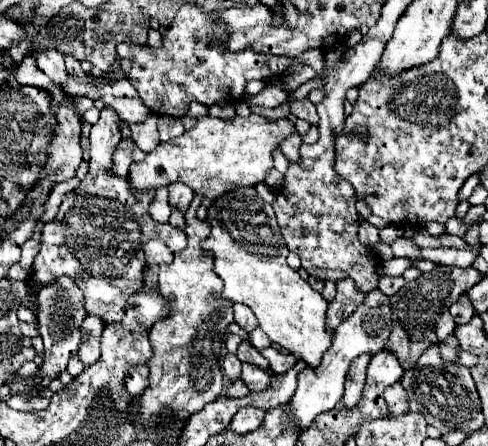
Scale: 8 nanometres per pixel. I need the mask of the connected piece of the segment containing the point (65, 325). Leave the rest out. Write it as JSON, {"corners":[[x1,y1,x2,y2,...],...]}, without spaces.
{"corners":[[62,276,50,286,44,286,38,294,38,304,40,304,40,314,38,314,38,324,40,324,40,336,44,340,44,362,38,368,36,376,32,378,18,378,10,386,10,394,24,394,30,398,38,398,40,388,48,388,48,384,58,378,72,356,76,356,80,348,80,322,86,316,84,310,84,296,82,290,76,286,72,278]]}

